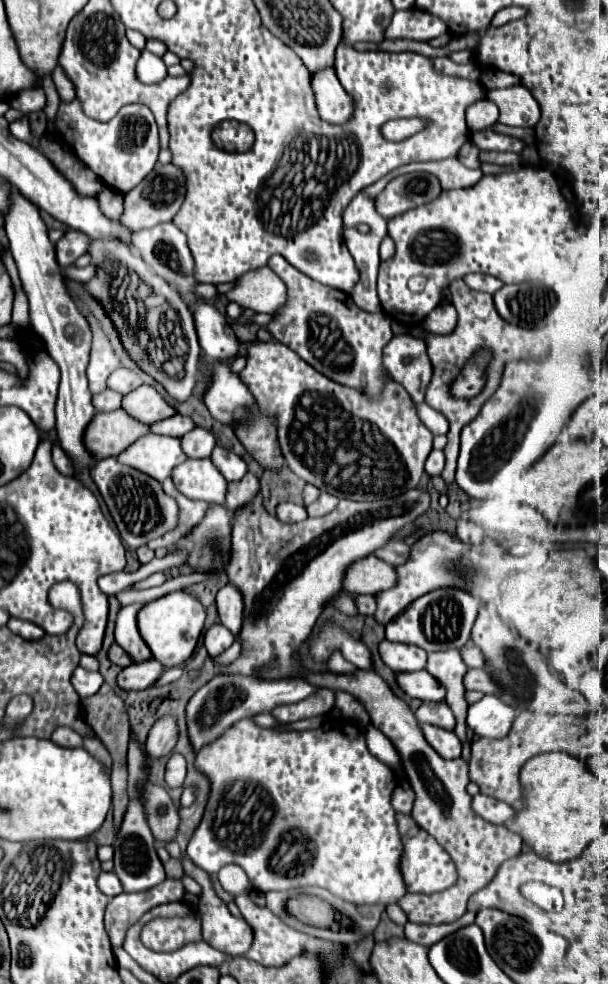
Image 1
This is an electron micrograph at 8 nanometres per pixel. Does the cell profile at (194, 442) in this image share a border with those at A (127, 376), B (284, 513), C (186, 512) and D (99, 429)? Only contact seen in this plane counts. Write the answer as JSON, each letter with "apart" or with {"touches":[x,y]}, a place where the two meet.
{"A":"apart","B":"apart","C":"apart","D":"apart"}

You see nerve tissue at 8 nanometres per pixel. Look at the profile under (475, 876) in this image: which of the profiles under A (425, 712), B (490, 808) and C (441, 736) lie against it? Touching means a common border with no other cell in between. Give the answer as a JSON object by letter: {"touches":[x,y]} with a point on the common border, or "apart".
{"A":{"touches":[416,719]},"B":{"touches":[481,817]},"C":{"touches":[434,748]}}

